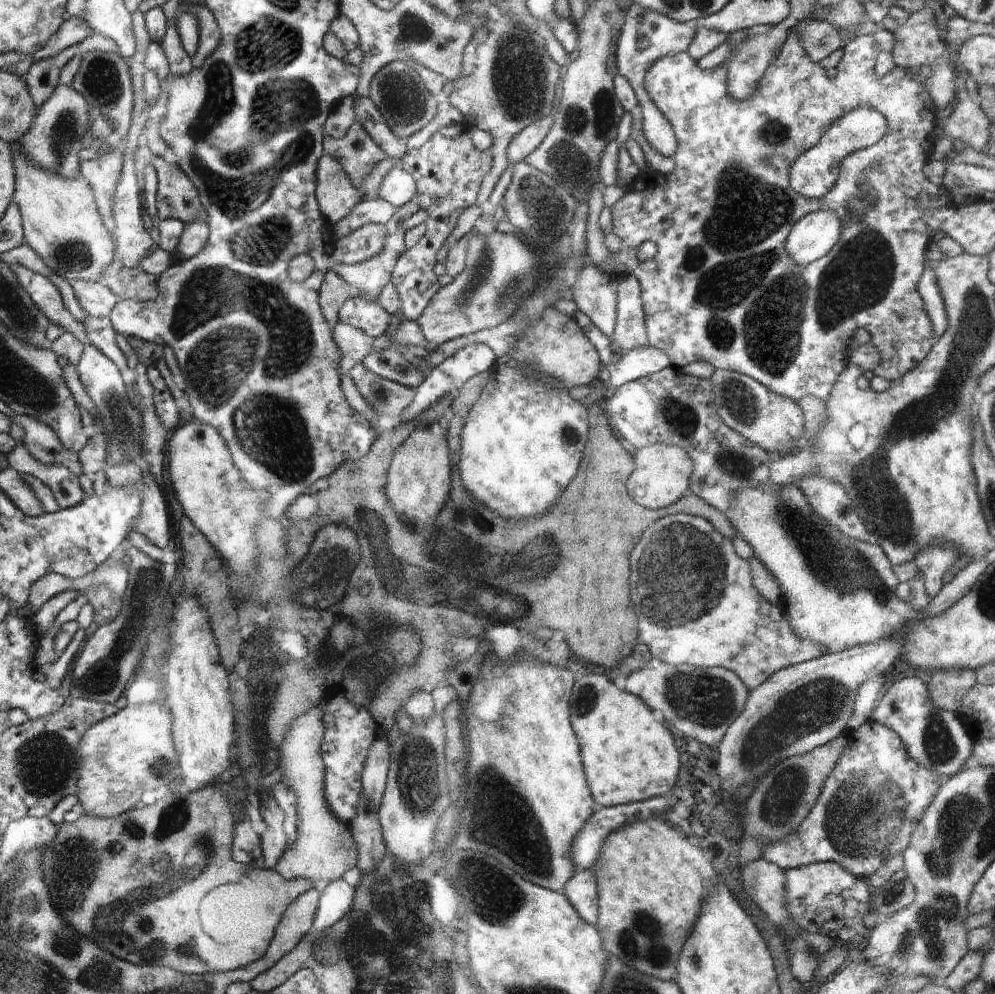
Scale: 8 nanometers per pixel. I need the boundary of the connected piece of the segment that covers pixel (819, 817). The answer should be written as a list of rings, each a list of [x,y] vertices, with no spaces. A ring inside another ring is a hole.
[[[868,720],[856,730],[846,732],[847,743],[835,767],[823,784],[816,804],[794,830],[794,834],[766,842],[762,859],[777,864],[781,869],[795,869],[817,861],[836,861],[855,877],[867,879],[892,855],[903,854],[924,811],[933,803],[934,796],[947,776],[924,768],[906,750],[905,744],[893,728]]]

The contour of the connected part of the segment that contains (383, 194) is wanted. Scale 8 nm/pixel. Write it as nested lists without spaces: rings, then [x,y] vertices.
[[[395,167],[380,183],[379,198],[398,208],[410,203],[416,191],[417,188],[413,176],[410,176],[404,169]]]

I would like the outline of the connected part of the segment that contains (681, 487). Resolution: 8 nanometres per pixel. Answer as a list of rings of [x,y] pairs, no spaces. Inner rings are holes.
[[[656,443],[638,449],[633,459],[635,469],[628,478],[626,488],[628,488],[628,494],[632,496],[634,502],[638,502],[648,509],[663,509],[674,504],[690,491],[690,477],[694,466],[689,452],[683,448]]]

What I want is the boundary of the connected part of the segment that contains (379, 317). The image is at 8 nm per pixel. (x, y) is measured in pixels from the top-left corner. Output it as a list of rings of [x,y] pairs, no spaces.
[[[350,297],[339,310],[340,324],[362,329],[375,340],[375,348],[388,348],[389,341],[385,332],[393,320],[393,316],[376,301]]]

